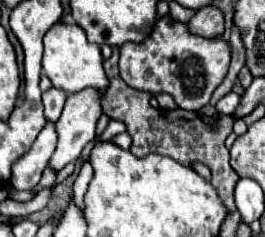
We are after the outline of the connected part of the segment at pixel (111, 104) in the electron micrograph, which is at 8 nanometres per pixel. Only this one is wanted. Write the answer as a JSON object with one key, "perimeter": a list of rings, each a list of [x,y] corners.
{"perimeter":[[[113,48],[113,56],[109,60],[105,60],[105,74],[109,76],[109,88],[103,96],[103,112],[109,118],[117,118],[117,120],[125,122],[127,132],[133,138],[131,152],[139,158],[143,158],[147,154],[169,156],[185,166],[191,166],[193,162],[207,164],[213,172],[213,188],[217,190],[217,196],[221,198],[221,202],[225,204],[227,210],[235,210],[233,190],[235,190],[239,176],[235,174],[235,170],[229,164],[229,150],[225,148],[225,138],[231,134],[231,128],[237,118],[235,116],[219,116],[217,126],[211,126],[197,112],[189,112],[183,108],[165,112],[161,108],[153,108],[149,104],[151,94],[129,88],[121,80],[119,70],[117,70],[117,60],[119,60],[119,48]]]}

